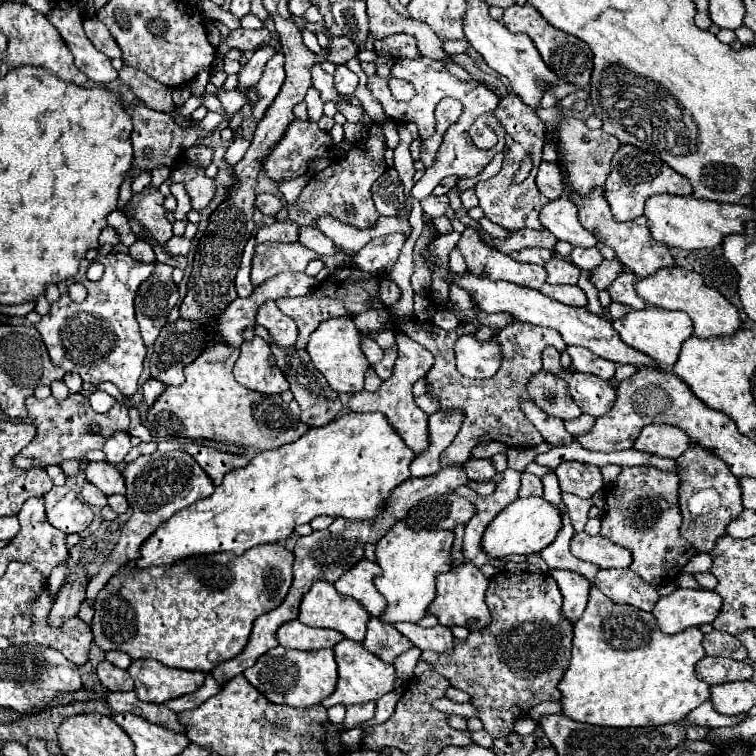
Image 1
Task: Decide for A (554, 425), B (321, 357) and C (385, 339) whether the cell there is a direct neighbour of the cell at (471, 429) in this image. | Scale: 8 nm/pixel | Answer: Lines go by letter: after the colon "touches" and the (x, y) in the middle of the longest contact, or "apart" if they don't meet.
A: touches (528, 419)
B: touches (355, 326)
C: touches (383, 328)

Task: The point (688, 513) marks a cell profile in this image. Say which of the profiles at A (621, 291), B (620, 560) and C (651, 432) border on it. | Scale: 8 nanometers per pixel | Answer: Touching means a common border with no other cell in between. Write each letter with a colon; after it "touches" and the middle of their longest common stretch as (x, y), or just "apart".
A: apart
B: apart
C: touches (684, 451)

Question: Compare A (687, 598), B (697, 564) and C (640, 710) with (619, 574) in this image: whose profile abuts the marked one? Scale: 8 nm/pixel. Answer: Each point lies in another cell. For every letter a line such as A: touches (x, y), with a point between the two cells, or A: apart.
A: touches (655, 604)
B: apart
C: touches (619, 603)

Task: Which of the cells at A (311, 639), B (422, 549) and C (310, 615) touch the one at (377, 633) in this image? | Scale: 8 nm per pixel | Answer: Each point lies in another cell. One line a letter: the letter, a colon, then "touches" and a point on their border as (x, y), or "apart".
A: apart
B: touches (384, 621)
C: touches (365, 629)

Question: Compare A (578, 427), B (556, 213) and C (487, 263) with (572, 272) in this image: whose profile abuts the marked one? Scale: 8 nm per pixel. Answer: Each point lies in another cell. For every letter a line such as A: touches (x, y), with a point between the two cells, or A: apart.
A: apart
B: apart
C: touches (546, 273)

